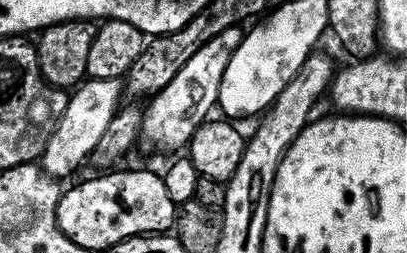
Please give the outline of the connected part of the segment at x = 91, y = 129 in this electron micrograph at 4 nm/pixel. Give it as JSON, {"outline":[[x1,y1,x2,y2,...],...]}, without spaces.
{"outline":[[105,78,104,80,84,79,83,83,78,85,68,95,65,110,59,116,59,123,55,126,55,135,47,141,47,149,43,151,41,164,48,173,58,173,58,168,75,168,83,159,90,157,95,151,97,142,101,142,101,134,105,134,105,126,109,126,109,122,114,118,116,112,121,107,121,99,124,95,124,81,122,79,114,80,113,78]]}

